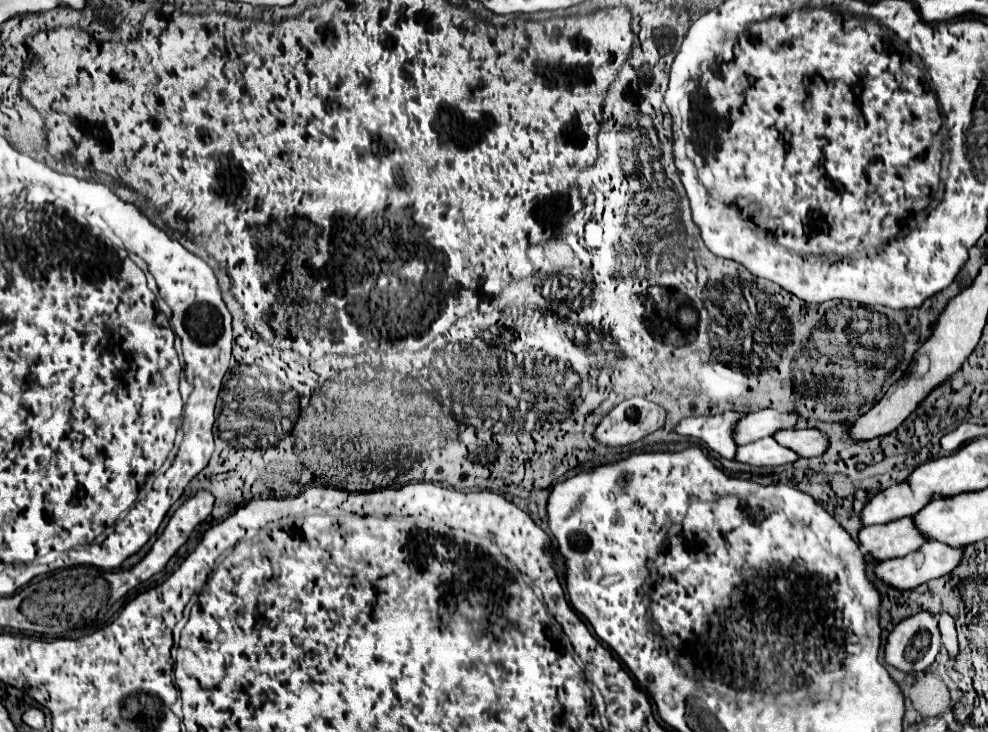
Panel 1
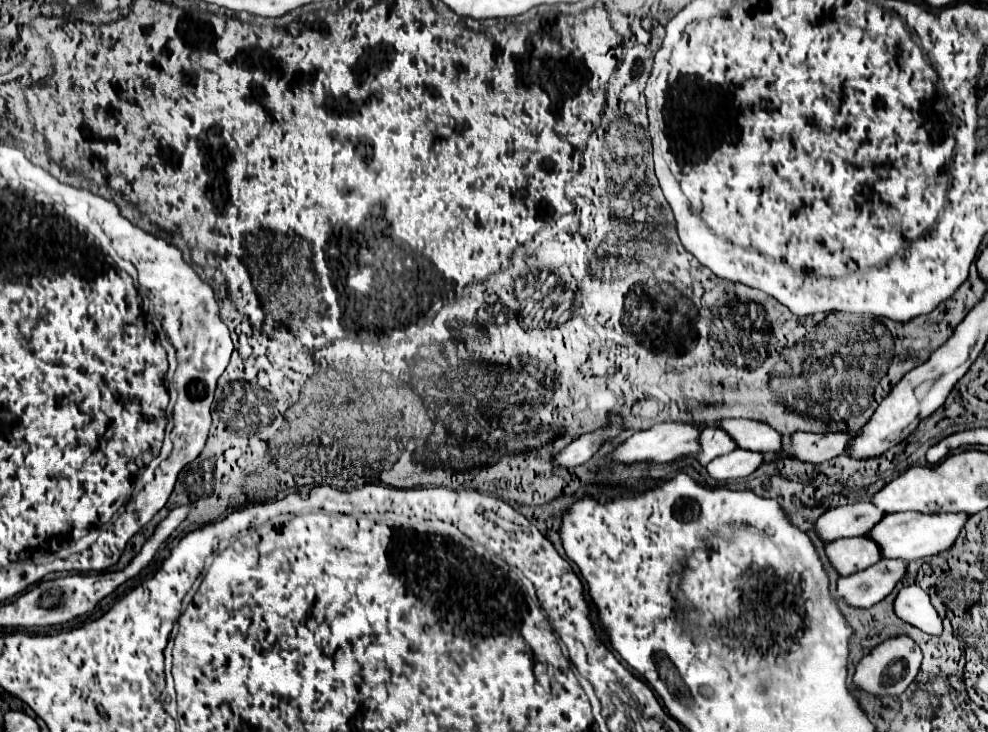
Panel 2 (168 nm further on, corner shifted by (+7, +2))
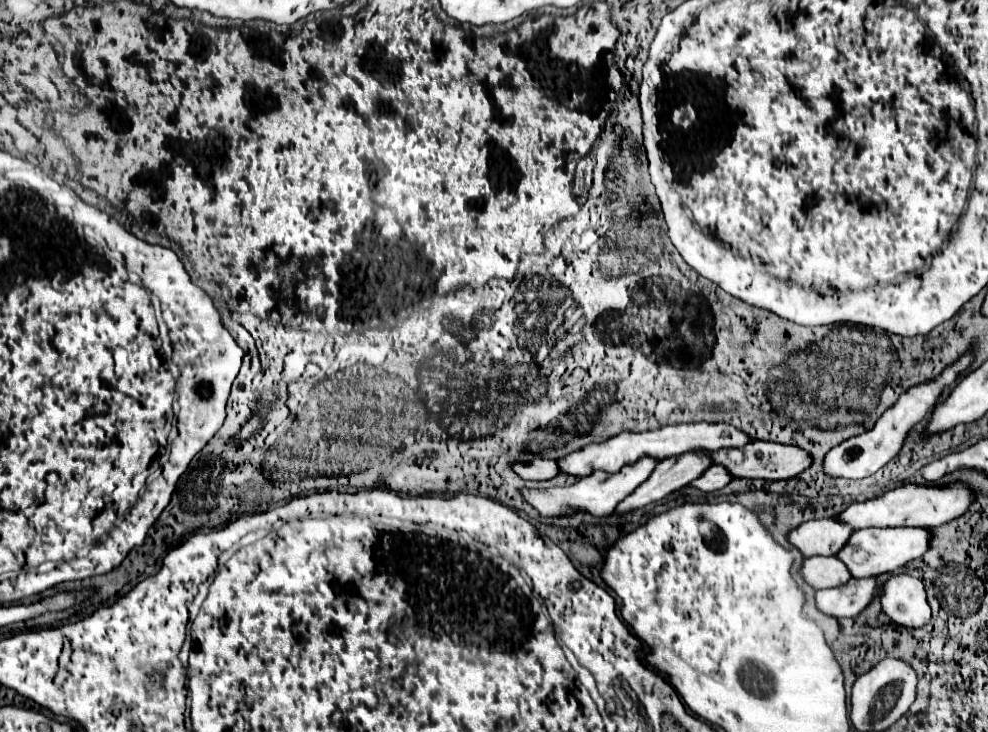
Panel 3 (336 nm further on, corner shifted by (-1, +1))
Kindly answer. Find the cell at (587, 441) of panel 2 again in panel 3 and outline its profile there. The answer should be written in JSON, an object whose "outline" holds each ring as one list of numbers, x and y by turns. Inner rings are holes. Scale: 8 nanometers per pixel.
{"outline":[[533,459,529,463,513,463,513,469,523,479,543,481,559,475,559,467,555,467,555,459]]}

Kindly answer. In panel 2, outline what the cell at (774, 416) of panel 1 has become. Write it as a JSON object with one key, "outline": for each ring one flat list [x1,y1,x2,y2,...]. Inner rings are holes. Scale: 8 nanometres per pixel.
{"outline":[[703,430,699,434,699,452,689,454,693,460,697,460,701,466,707,466,713,458,729,454,735,450,735,442,731,442,731,438,727,438,727,434,723,434,723,430]]}

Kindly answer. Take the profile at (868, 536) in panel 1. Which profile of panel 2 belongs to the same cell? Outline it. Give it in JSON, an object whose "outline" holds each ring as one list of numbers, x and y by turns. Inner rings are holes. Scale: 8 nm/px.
{"outline":[[841,538,825,546,825,556,839,576,861,572,879,562,879,548,869,538]]}

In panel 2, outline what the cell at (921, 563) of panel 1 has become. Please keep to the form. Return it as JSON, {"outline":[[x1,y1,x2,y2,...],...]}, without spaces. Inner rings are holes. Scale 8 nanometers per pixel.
{"outline":[[877,562,857,574,837,580,837,596,853,608,871,608,881,602,903,578,907,562]]}

